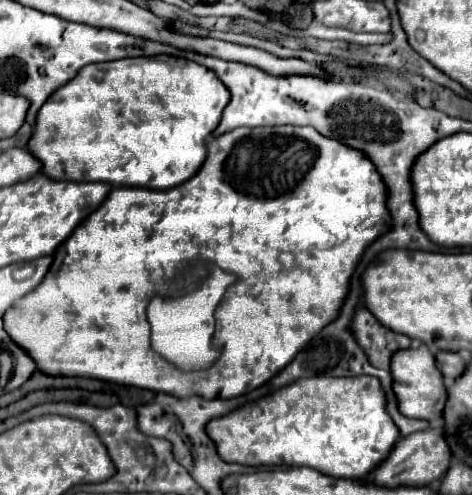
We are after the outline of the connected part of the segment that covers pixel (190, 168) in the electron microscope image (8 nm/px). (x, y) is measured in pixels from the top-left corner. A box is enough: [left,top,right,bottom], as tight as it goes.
[28,56,230,190]

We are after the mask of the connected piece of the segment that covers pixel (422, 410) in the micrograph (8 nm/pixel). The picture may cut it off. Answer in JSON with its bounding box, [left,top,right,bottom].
[390,344,446,422]

